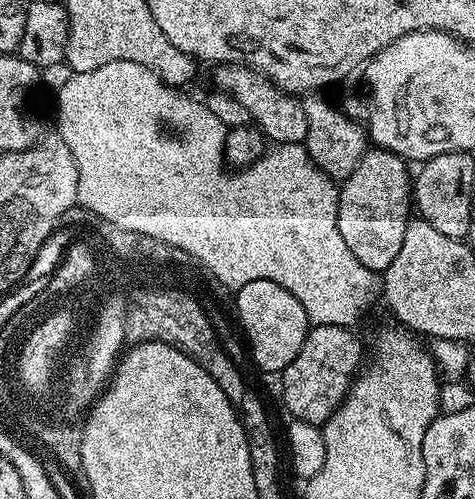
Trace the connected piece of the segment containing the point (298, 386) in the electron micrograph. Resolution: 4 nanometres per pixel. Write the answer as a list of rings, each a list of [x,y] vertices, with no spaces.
[[[332,324],[308,327],[305,342],[301,350],[297,350],[297,358],[293,358],[281,373],[283,404],[292,412],[290,415],[294,419],[321,426],[343,404],[364,363],[363,344],[351,331],[350,327]]]

